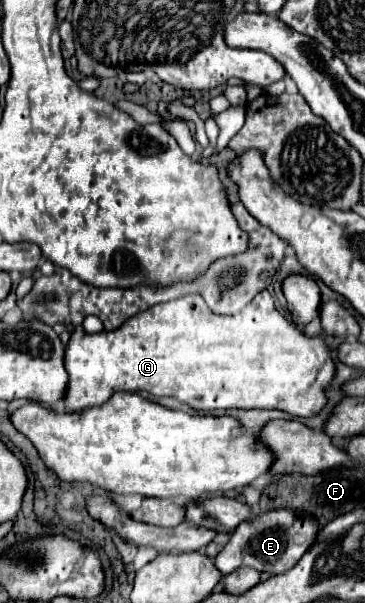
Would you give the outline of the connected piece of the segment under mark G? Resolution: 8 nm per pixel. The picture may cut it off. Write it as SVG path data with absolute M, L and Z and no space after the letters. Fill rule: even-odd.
M260 291L240 313L230 317L210 313L200 295L188 295L154 305L114 331L90 335L82 325L76 325L66 345L64 367L68 371L68 385L62 397L66 411L102 405L114 391L148 391L156 397L176 397L196 411L282 409L296 417L312 417L324 407L322 389L330 385L330 377L336 371L326 343L320 337L306 337L298 325L280 315L268 291Z

